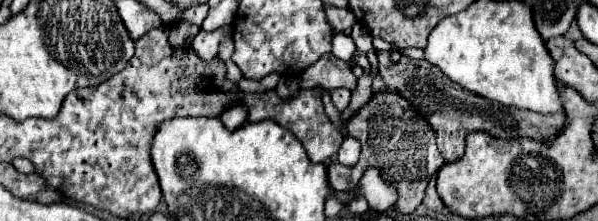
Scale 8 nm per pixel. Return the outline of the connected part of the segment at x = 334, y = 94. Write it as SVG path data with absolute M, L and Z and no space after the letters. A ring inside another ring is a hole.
M335 89L335 91L331 91L331 101L337 107L337 111L343 111L349 105L349 99L351 99L351 93L347 89Z

